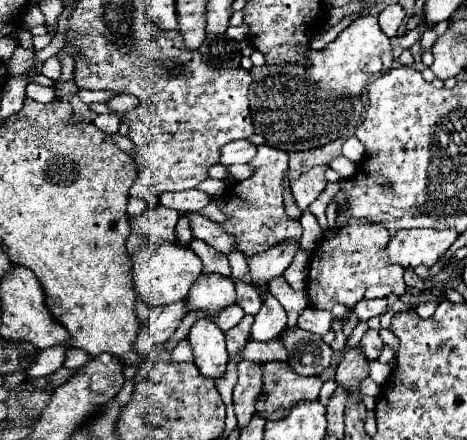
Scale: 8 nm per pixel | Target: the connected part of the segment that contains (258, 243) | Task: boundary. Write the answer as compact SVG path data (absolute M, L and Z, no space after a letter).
M261 145L251 163L255 165L253 177L233 185L227 191L227 215L231 219L223 225L223 229L237 239L239 251L243 251L247 255L255 255L259 251L265 251L285 239L299 239L301 237L299 221L291 221L283 209L287 151L273 149L269 145Z

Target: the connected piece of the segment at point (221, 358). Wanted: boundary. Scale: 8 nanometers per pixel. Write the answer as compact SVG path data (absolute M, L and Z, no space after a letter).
M197 319L189 331L189 343L195 353L195 365L207 379L225 375L227 349L225 333L211 319Z

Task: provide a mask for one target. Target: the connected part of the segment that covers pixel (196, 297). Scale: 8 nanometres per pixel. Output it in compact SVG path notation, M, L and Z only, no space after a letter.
M201 275L197 285L189 291L185 301L187 311L203 311L207 317L219 315L225 307L235 303L235 283L233 279L217 277L217 275Z

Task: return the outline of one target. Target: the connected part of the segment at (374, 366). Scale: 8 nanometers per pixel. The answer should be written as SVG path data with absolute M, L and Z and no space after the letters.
M373 361L373 363L371 363L371 379L373 379L377 385L383 385L383 383L387 381L389 373L391 373L389 365L383 365L383 363L379 363L379 361Z

